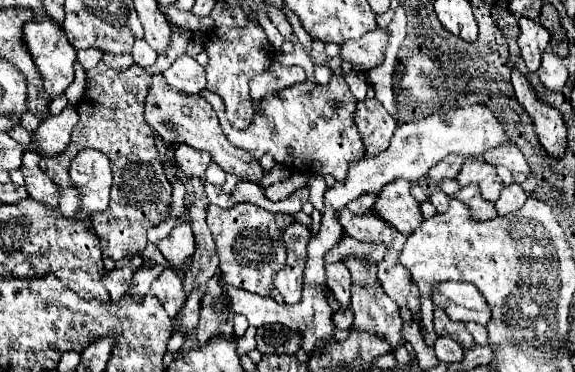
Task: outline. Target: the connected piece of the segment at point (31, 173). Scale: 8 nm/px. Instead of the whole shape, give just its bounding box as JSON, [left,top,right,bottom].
[21,151,61,207]

